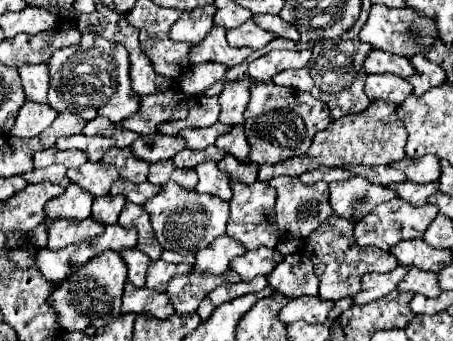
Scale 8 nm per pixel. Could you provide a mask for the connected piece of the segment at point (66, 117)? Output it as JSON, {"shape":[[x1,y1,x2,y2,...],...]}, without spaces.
{"shape":[[60,112,60,114,56,116,56,120,52,122,52,126,48,128,48,138,58,140,60,136,80,134,84,126,86,126,86,120,84,120,84,118,74,116,72,112]]}

